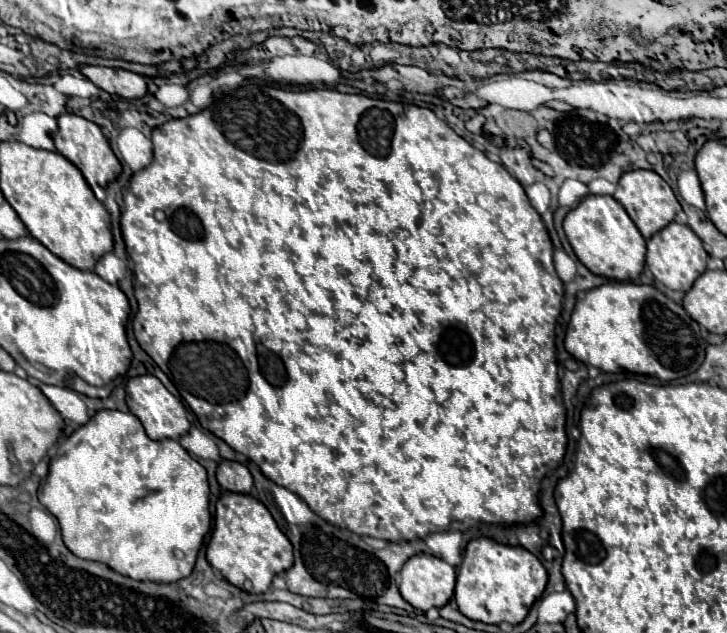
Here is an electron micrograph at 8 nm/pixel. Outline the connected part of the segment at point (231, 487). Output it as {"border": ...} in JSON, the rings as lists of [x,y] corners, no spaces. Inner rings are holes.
{"border":[[[223,460],[219,462],[217,468],[217,482],[229,490],[229,492],[237,492],[237,494],[249,494],[253,488],[253,476],[249,474],[249,470],[239,464],[239,462],[229,462]]]}

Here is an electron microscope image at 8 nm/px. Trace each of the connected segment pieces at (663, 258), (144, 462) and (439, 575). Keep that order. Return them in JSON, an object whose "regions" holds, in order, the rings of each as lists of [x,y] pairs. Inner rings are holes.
{"regions":[[[[671,222],[661,232],[657,232],[653,238],[647,240],[645,266],[655,281],[661,282],[663,286],[667,286],[671,290],[689,292],[689,288],[693,286],[693,280],[697,280],[697,276],[701,276],[701,272],[705,272],[707,258],[709,258],[709,254],[705,252],[699,236],[689,226],[681,226],[677,222]]],[[[99,410],[59,446],[49,474],[39,486],[39,502],[59,520],[63,542],[75,556],[109,564],[109,568],[117,568],[133,580],[161,580],[161,584],[167,584],[187,578],[211,528],[205,468],[177,440],[151,440],[133,414],[119,410]],[[63,448],[75,452],[61,454]]],[[[431,554],[411,556],[401,568],[401,596],[417,610],[443,608],[455,592],[455,568]]]]}

